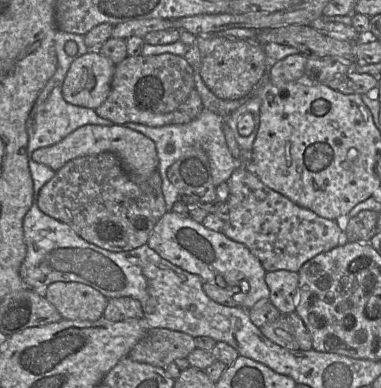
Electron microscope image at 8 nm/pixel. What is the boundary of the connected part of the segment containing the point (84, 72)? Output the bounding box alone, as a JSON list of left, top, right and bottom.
[62,50,115,109]

